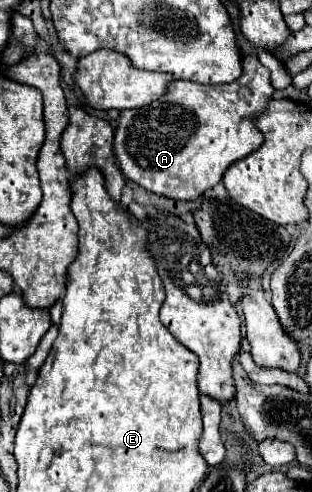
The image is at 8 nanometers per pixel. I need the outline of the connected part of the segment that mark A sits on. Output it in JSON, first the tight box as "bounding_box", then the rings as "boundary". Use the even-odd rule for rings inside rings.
{"bounding_box":[115,53,275,199],"boundary":[[[243,53],[243,75],[229,85],[199,85],[191,81],[171,81],[165,95],[155,103],[139,109],[127,109],[119,115],[115,131],[115,155],[117,161],[131,181],[145,187],[147,191],[171,197],[171,199],[197,199],[205,189],[211,189],[223,179],[223,173],[233,161],[243,159],[263,145],[263,133],[255,125],[255,117],[261,115],[271,101],[275,87],[269,79],[269,69],[259,63],[253,53]]]}

